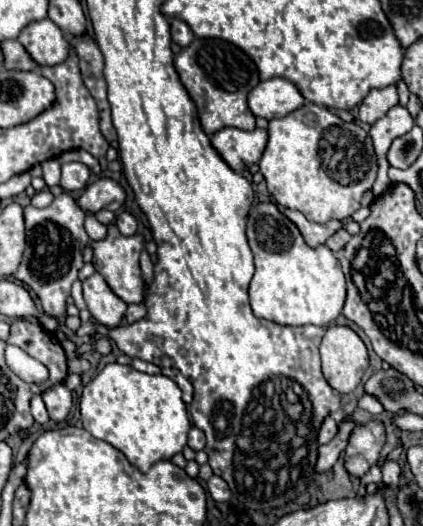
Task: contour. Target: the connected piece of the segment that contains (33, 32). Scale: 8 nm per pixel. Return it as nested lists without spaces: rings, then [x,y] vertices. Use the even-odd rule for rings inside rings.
[[[51,19],[29,23],[17,41],[39,67],[59,65],[69,57],[69,41]]]

